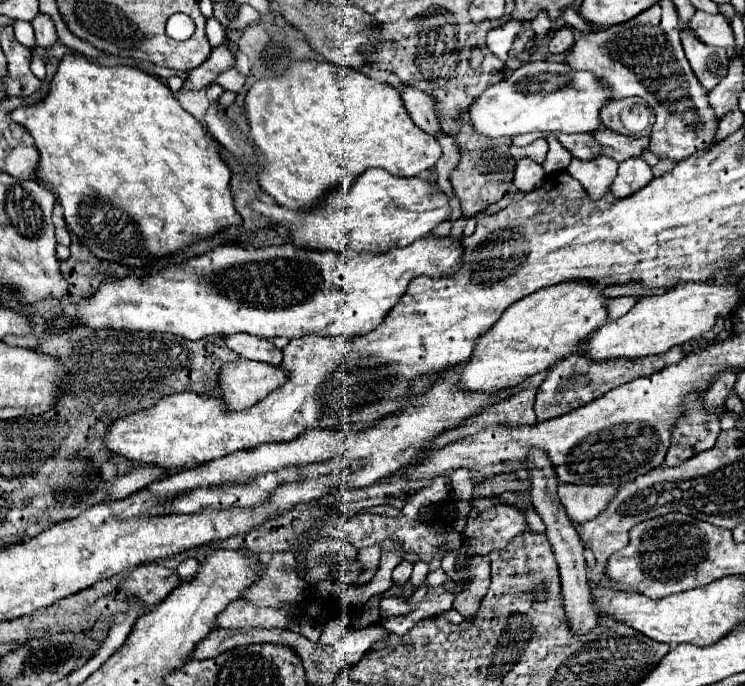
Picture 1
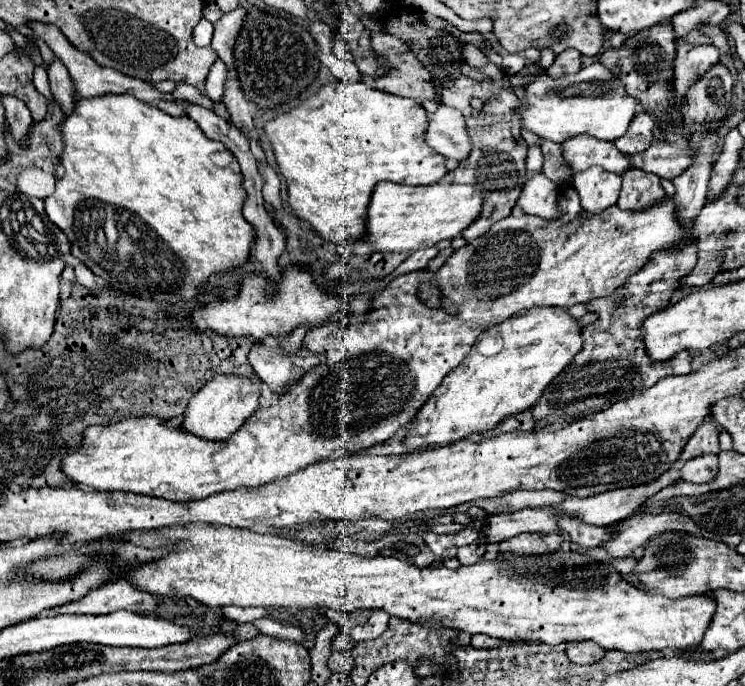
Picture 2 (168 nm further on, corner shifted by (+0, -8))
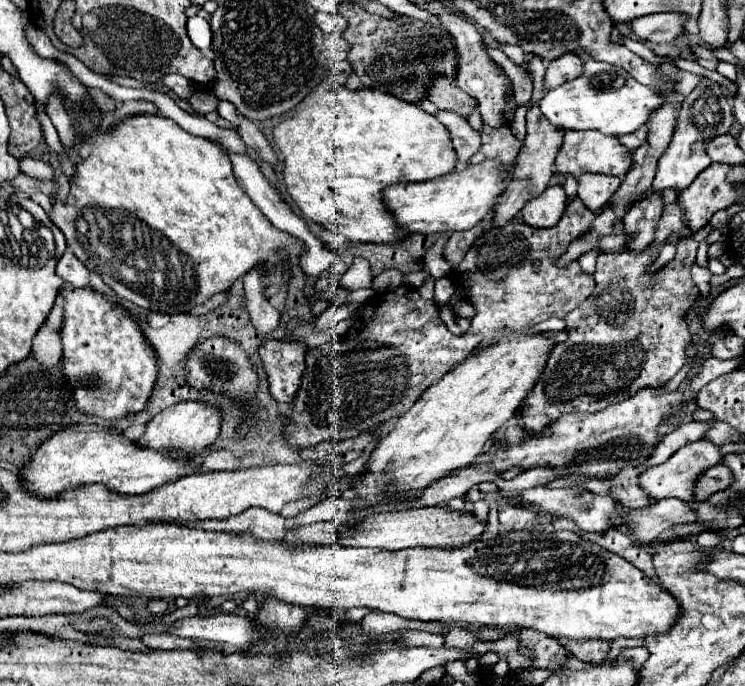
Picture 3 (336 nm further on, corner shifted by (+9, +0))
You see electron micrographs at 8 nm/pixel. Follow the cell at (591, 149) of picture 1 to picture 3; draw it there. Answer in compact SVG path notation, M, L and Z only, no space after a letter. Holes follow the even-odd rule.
M564 131L564 141L562 147L558 149L556 155L556 171L558 173L572 173L574 177L580 177L582 173L604 173L604 175L620 175L626 173L632 165L632 153L618 143L614 135L604 135L598 131Z

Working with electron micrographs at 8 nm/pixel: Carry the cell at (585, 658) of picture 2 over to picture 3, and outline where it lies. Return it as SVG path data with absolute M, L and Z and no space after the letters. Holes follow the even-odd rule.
M562 641L562 643L572 653L572 657L586 663L600 663L606 659L610 651L610 643L606 641Z

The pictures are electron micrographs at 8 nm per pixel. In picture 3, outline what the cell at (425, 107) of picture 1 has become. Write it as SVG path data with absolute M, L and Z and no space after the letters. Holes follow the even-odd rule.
M438 111L436 119L450 131L450 139L452 139L454 151L458 155L458 161L466 163L480 149L478 131L474 131L464 117L458 117L458 113Z

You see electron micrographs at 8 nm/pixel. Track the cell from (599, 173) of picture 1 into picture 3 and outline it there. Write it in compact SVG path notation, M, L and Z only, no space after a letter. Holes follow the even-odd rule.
M582 173L582 177L578 179L578 197L582 199L582 203L588 209L598 211L610 201L610 197L616 193L620 183L622 181L618 177L598 175L598 173Z

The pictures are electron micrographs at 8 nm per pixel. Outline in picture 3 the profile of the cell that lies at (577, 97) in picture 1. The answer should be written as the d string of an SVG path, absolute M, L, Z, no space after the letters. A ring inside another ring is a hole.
M588 59L582 65L582 75L550 89L538 103L538 109L560 129L598 129L606 135L626 135L644 125L648 115L660 105L662 99L658 91L634 81L622 67Z

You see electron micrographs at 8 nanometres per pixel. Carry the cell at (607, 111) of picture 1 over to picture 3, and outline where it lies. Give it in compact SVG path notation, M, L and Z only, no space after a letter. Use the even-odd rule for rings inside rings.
M642 125L642 129L636 129L634 133L628 133L628 135L618 137L618 141L622 141L622 145L626 145L630 151L634 151L634 149L638 149L644 143L646 133L648 133L648 127Z

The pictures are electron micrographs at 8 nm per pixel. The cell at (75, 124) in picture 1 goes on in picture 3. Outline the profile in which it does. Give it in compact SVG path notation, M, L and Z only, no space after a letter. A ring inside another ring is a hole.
M80 111L76 123L78 131L86 139L92 139L92 157L80 159L76 165L66 203L58 197L52 199L50 221L66 235L66 243L74 255L90 271L98 273L124 301L148 311L190 313L210 297L226 293L238 277L258 263L270 271L280 259L276 255L278 249L284 251L282 257L286 261L300 257L302 245L298 239L276 229L262 217L250 197L246 197L246 191L238 185L230 157L226 157L226 151L218 143L194 137L170 117L162 115L128 117L114 125L114 129L100 129L94 117ZM108 249L112 251L110 259L104 257ZM130 251L132 257L128 255ZM120 265L128 265L136 269L136 273L118 271Z

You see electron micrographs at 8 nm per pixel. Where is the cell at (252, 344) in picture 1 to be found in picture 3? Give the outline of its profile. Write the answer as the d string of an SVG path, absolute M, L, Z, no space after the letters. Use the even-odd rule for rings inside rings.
M266 339L260 345L258 353L266 371L270 393L278 403L288 405L294 399L304 371L306 349L308 347L300 341Z

